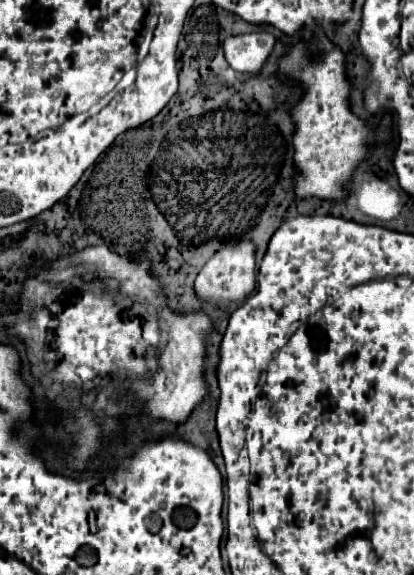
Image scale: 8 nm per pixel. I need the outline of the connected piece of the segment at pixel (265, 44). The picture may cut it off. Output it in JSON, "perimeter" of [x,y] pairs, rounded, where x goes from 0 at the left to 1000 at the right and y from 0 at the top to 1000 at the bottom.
{"perimeter":[[[647,56],[556,63],[541,73],[541,94],[551,111],[589,129],[623,132],[647,97],[662,87],[662,63]]]}

